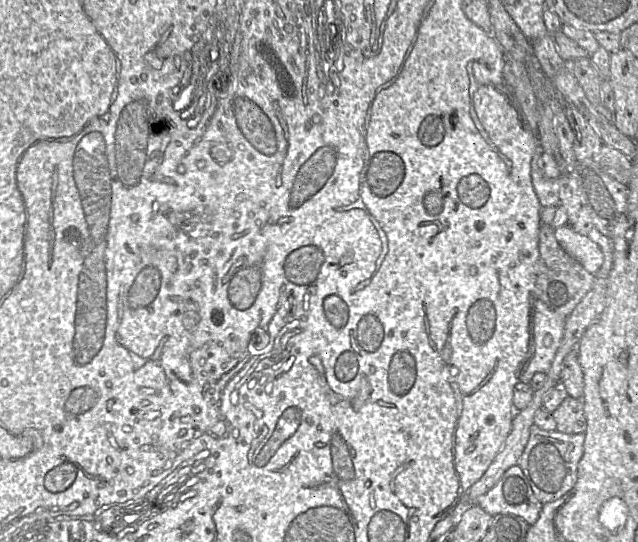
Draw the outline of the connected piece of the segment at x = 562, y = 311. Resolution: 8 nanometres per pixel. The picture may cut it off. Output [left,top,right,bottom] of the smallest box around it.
[535,224,596,319]

